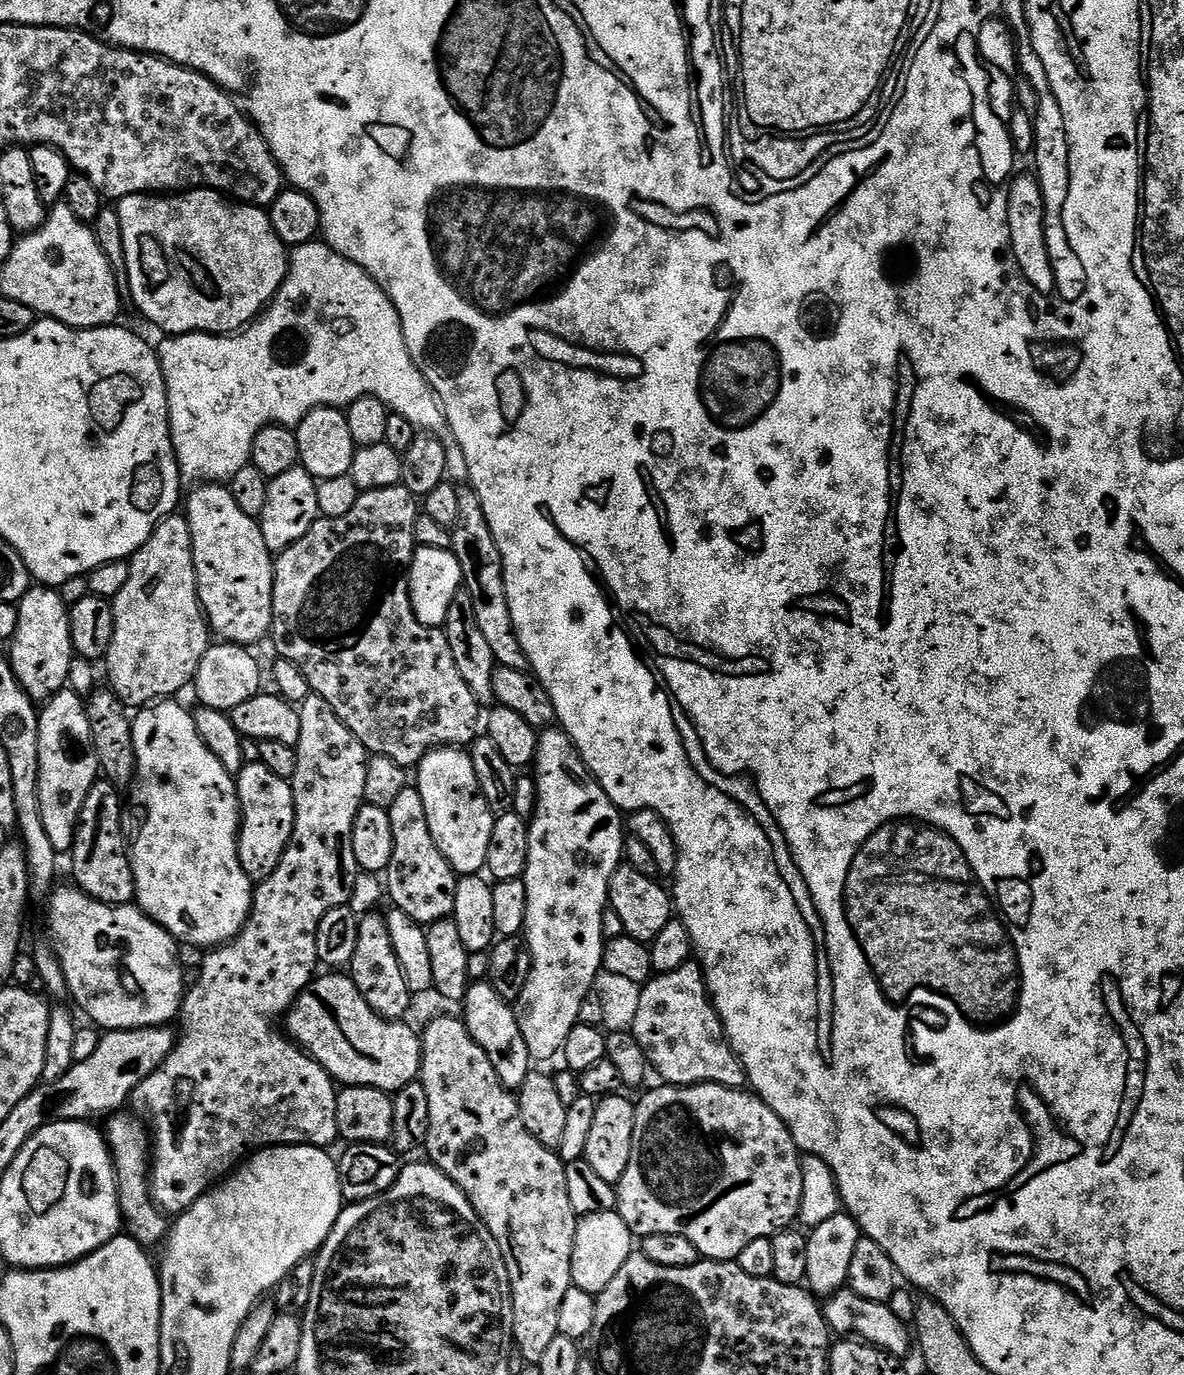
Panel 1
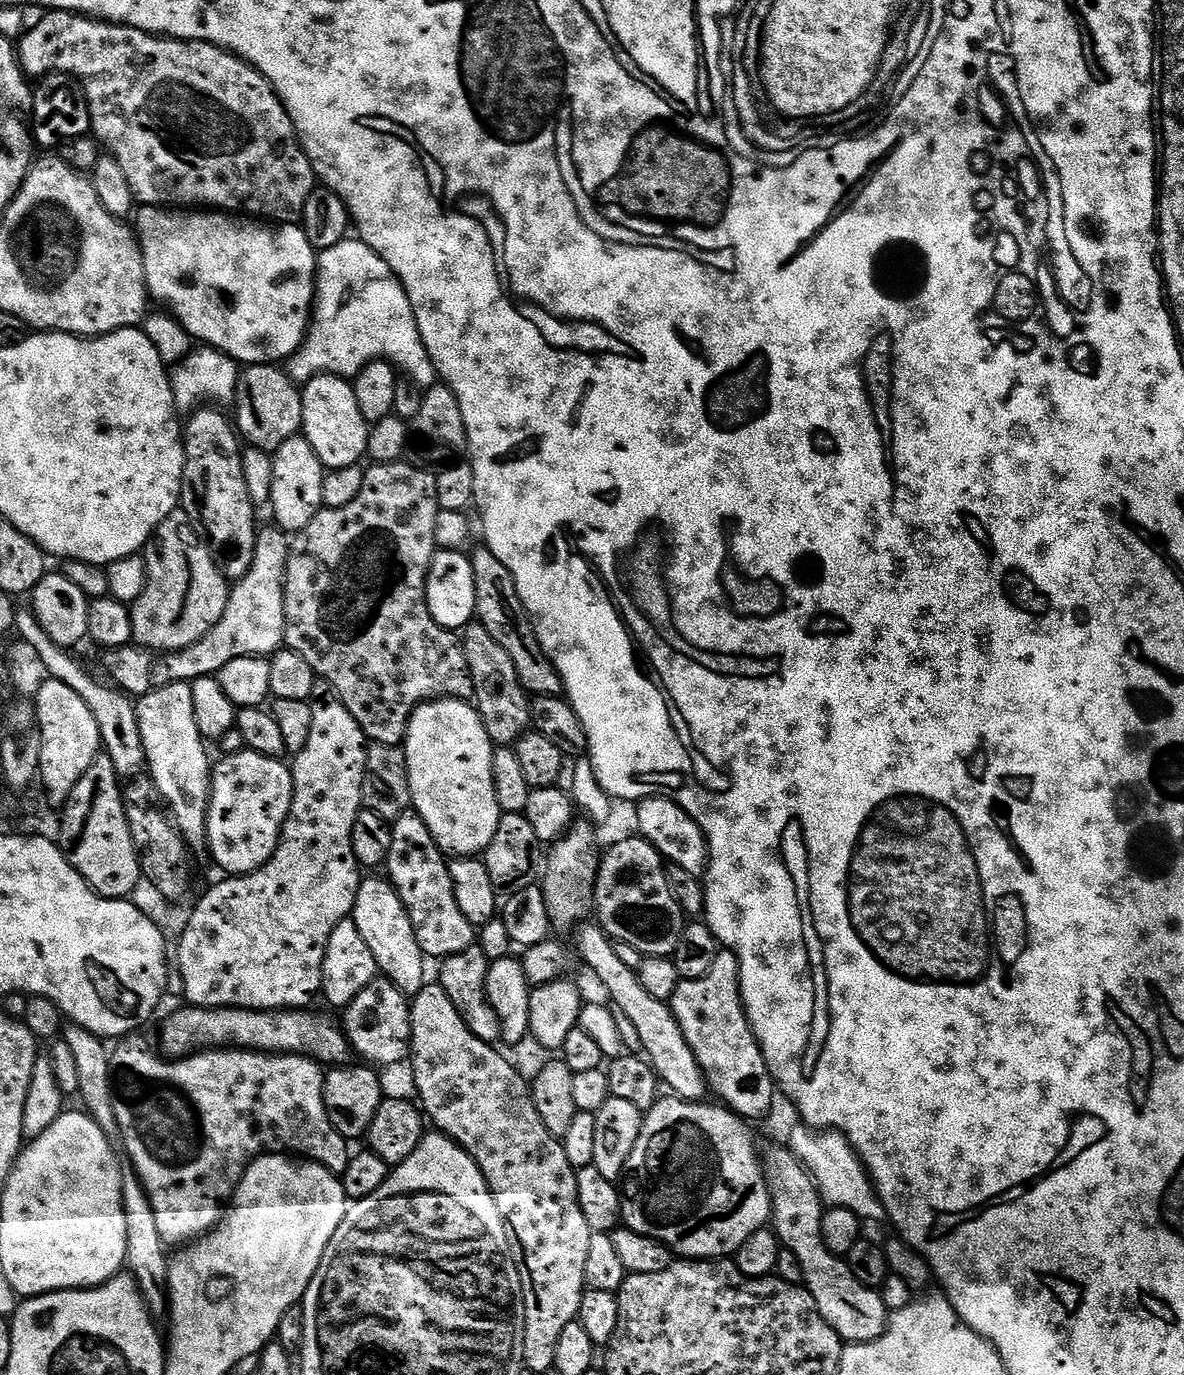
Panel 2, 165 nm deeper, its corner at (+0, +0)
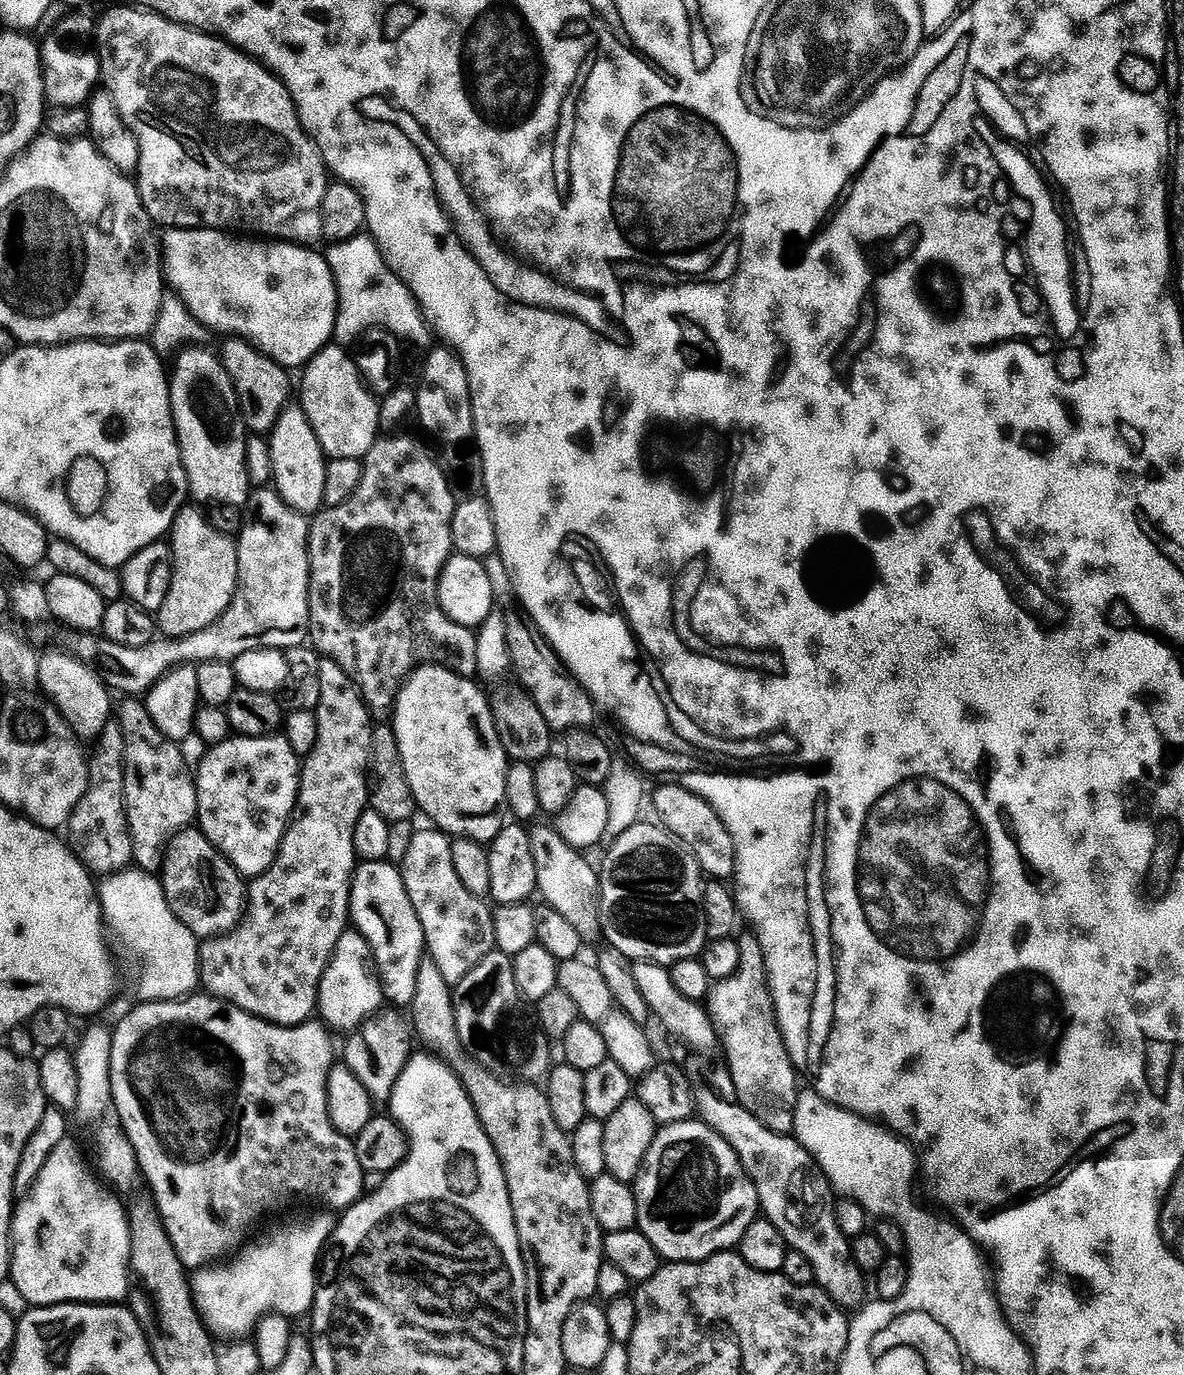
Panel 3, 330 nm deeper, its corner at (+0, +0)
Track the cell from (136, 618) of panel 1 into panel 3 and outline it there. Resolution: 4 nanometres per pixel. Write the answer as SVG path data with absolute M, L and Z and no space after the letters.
M185 506L176 515L170 533L172 581L158 613L165 637L179 638L206 630L230 606L238 578L237 541L215 528L196 506Z

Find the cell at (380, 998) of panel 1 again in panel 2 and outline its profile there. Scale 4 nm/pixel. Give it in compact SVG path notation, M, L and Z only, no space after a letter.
M372 980L370 986L366 986L366 990L362 990L362 994L358 994L356 1001L350 1005L348 1014L348 1021L343 1021L342 1028L351 1044L351 1051L364 1059L361 1061L372 1066L381 1066L380 1064L400 1064L403 1060L405 1063L409 1059L412 1050L412 1005L409 997L402 990L398 990L398 986L394 986L391 980Z

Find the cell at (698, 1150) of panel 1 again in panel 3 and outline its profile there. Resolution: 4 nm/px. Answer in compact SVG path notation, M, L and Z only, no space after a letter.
M699 1118L663 1125L634 1181L636 1228L650 1238L650 1246L664 1262L695 1262L739 1245L742 1234L757 1219L760 1199L754 1182L744 1172L738 1154L715 1130Z

